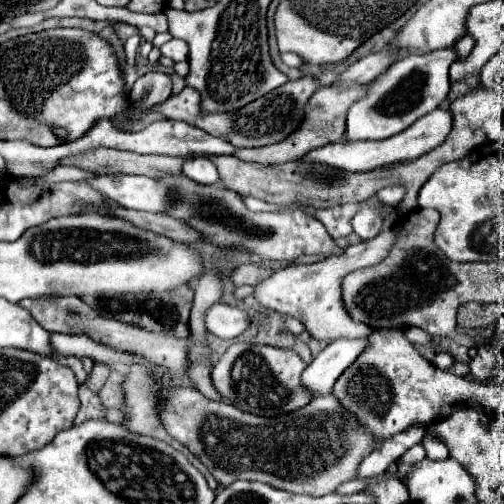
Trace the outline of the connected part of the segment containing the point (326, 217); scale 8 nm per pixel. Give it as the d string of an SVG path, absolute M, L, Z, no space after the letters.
M344 204L328 210L316 210L314 216L326 226L332 238L340 238L350 234L350 218L356 214L358 208L360 208L358 204Z

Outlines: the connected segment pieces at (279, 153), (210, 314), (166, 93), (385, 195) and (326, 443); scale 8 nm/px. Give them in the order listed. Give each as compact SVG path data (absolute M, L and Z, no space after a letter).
M332 84L332 86L320 88L306 104L306 120L302 122L302 128L298 128L292 136L288 136L286 140L282 140L278 144L270 144L270 146L262 146L262 148L240 148L234 156L238 156L240 160L246 160L246 162L280 164L280 162L288 162L288 160L300 160L306 152L310 152L318 146L326 146L326 144L342 140L344 130L346 130L346 112L348 112L350 104L354 104L354 100L360 100L360 96L366 96L366 88L370 88L370 84L358 84L358 88L338 88L336 84Z
M214 304L206 312L206 328L218 338L238 338L248 324L248 314L236 306Z
M148 72L140 76L132 86L130 102L136 110L136 116L140 116L152 104L160 104L162 100L170 98L170 94L172 94L170 76L164 72Z
M386 186L386 188L382 188L376 196L378 196L384 204L396 206L396 204L404 198L404 194L406 194L406 190L404 190L402 186Z
M176 386L160 400L158 408L158 416L168 434L188 446L190 452L200 458L200 462L212 472L216 482L222 486L228 486L234 480L258 480L292 494L326 496L334 492L340 484L352 480L358 472L360 462L380 446L380 442L376 442L376 438L364 430L360 420L350 414L350 410L342 408L342 404L338 404L338 398L334 394L318 396L308 406L290 414L264 418L242 412L232 404L208 400L196 388Z

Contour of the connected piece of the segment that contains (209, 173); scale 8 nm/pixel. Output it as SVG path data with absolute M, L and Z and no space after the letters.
M192 158L192 160L188 160L184 164L182 172L190 180L194 180L196 184L216 184L218 182L218 170L206 158Z

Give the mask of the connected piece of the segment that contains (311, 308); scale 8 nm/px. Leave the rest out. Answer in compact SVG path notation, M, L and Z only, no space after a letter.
M396 212L388 214L384 218L382 232L376 238L348 246L342 256L330 256L330 258L324 258L324 260L314 262L314 264L296 264L296 266L276 270L272 276L268 276L266 280L256 284L254 298L270 310L294 316L300 322L304 322L308 332L316 340L332 342L332 340L338 340L338 338L368 336L372 332L372 328L366 326L366 324L354 322L350 318L350 314L346 312L344 304L342 304L342 280L344 280L346 274L354 272L354 270L360 270L360 268L374 266L388 256L390 248L394 246L396 236L398 236L396 220L398 220Z

